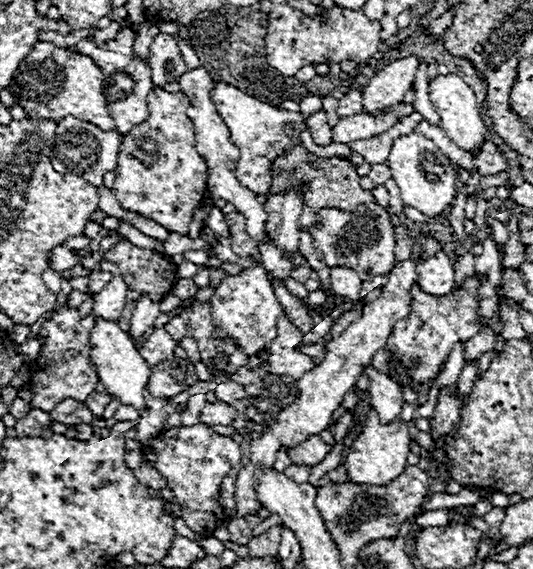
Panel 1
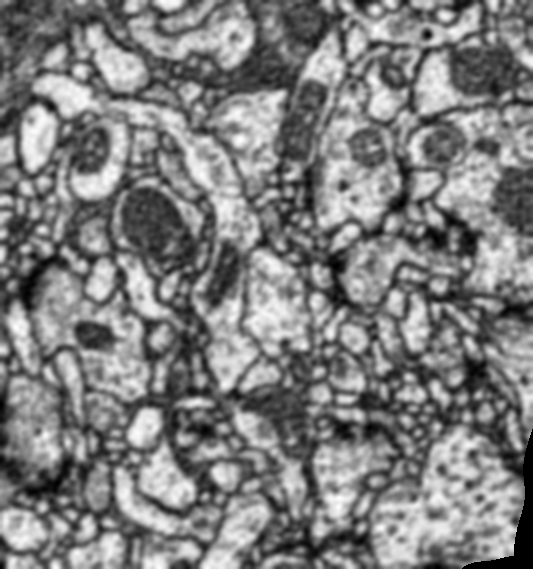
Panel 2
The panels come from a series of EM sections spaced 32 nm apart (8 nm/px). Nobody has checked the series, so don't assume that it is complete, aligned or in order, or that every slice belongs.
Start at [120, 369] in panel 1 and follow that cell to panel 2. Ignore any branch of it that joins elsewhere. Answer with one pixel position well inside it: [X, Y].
[416, 329]

